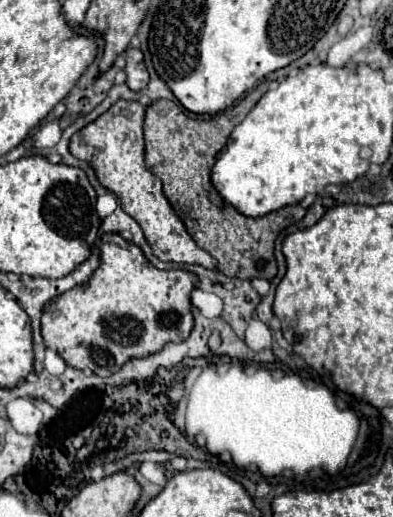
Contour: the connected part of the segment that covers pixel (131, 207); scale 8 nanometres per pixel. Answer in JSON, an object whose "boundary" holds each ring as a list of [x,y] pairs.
{"boundary":[[[117,101],[107,113],[71,137],[71,153],[77,159],[87,161],[95,169],[99,183],[119,197],[123,211],[141,225],[145,239],[161,261],[195,263],[215,269],[217,261],[205,249],[195,245],[183,221],[175,215],[173,207],[163,195],[161,181],[145,167],[143,119],[145,107],[139,101]]]}

